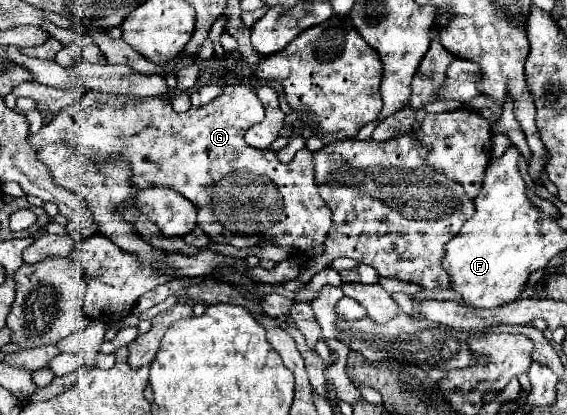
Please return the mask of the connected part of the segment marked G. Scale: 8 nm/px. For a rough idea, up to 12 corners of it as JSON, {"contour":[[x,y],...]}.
{"contour":[[250,83],[176,113],[88,91],[30,135],[130,161],[216,243],[324,245],[304,147],[244,145]]}

